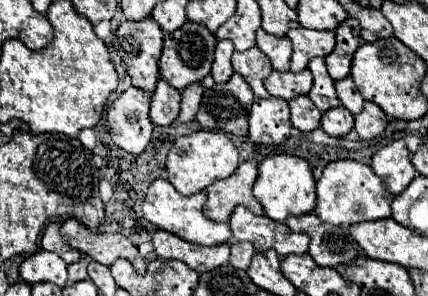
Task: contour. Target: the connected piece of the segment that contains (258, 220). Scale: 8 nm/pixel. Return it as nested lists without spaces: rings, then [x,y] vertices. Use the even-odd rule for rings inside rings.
[[[244,206],[234,208],[228,224],[236,240],[254,244],[258,252],[276,250],[280,256],[308,252],[308,234],[292,232],[286,224],[274,222],[268,216],[256,216]]]

